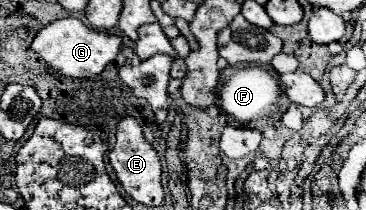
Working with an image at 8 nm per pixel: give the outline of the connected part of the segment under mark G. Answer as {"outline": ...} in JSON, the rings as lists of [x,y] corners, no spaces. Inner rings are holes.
{"outline":[[[62,18],[62,20],[50,22],[32,40],[32,50],[54,70],[58,70],[60,74],[70,76],[70,78],[90,78],[90,76],[100,74],[104,70],[104,66],[110,64],[118,56],[120,46],[122,46],[120,36],[96,32],[96,30],[84,26],[76,18]]]}

